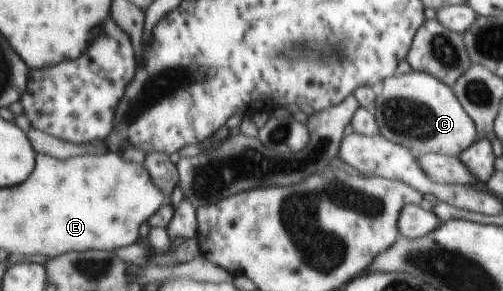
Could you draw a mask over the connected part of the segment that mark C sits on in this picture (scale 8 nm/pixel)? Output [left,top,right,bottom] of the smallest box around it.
[374,70,475,157]

